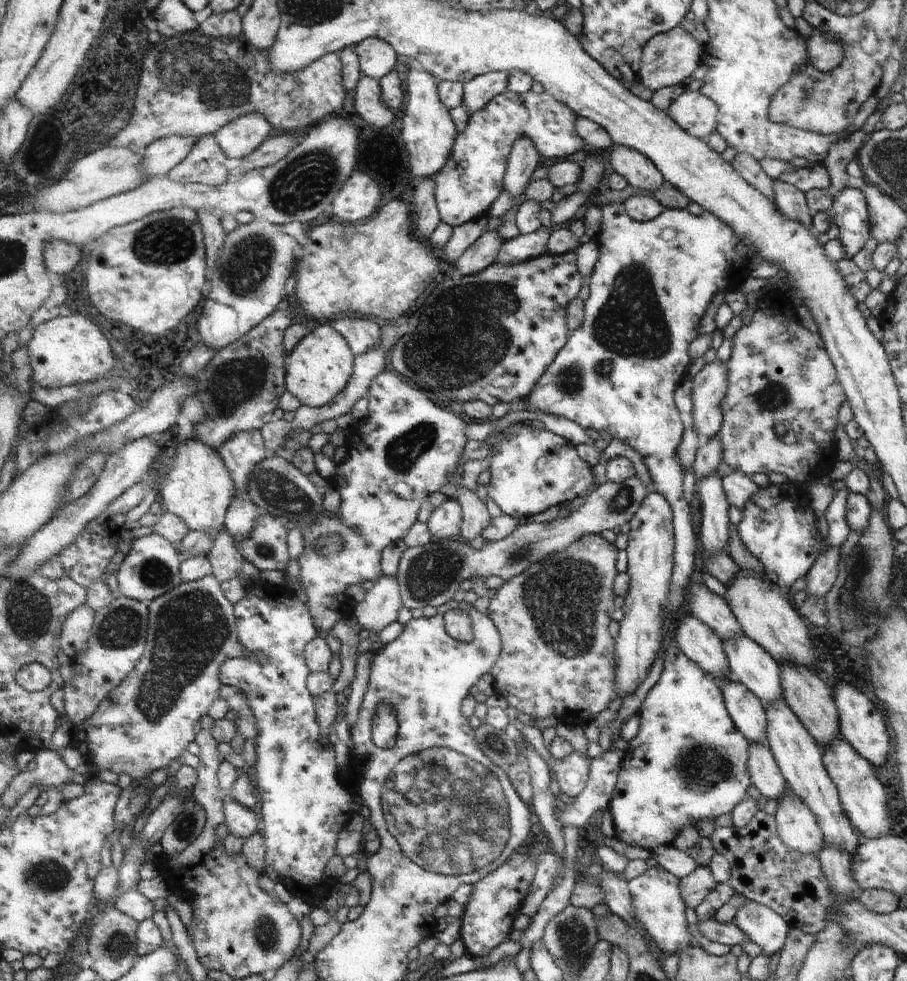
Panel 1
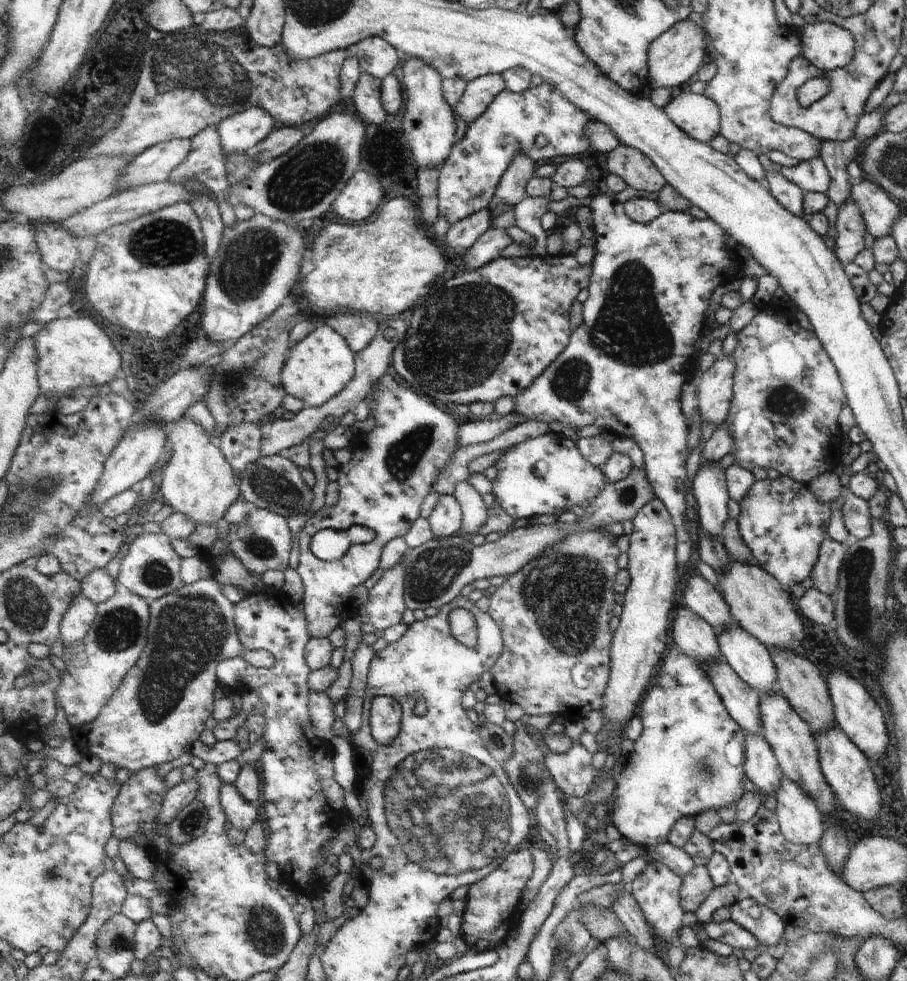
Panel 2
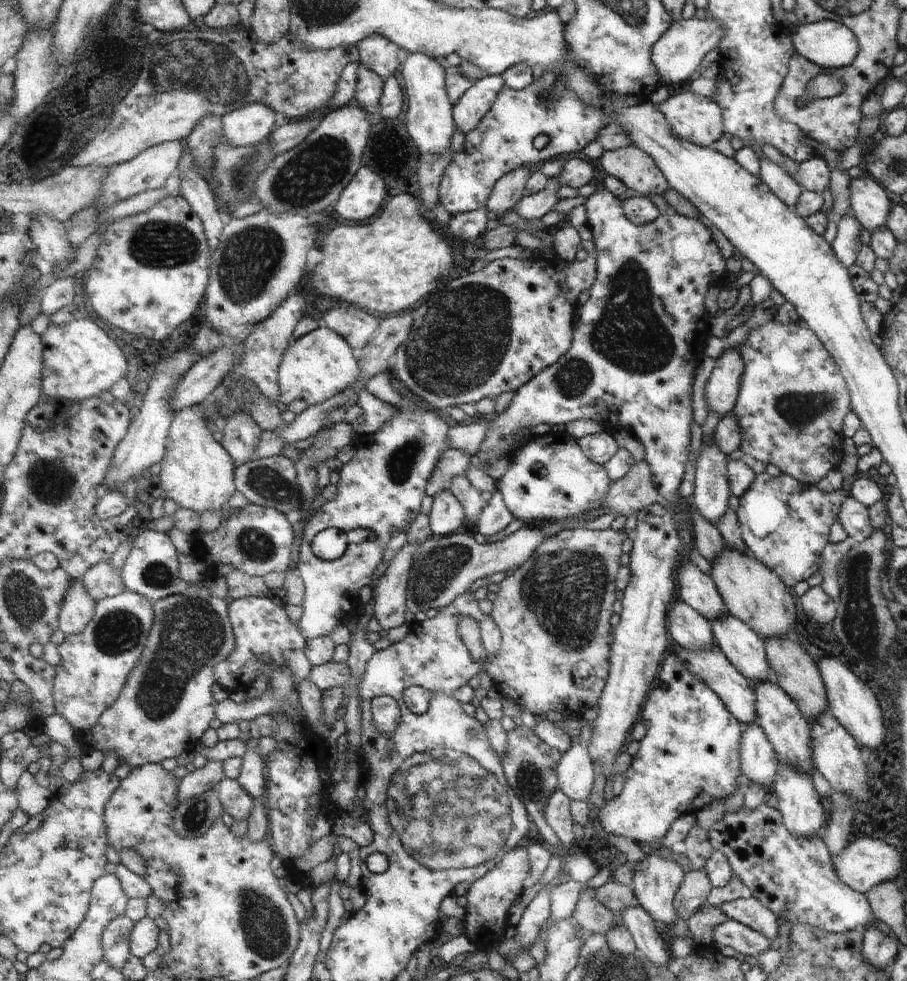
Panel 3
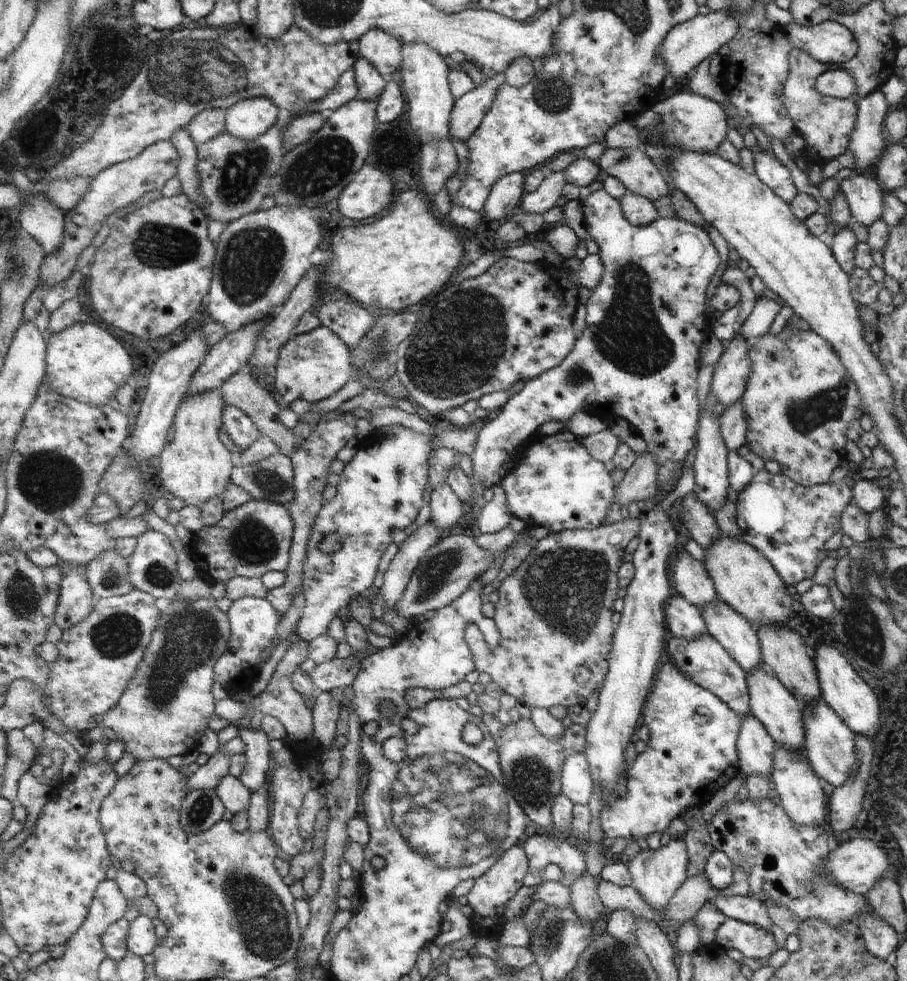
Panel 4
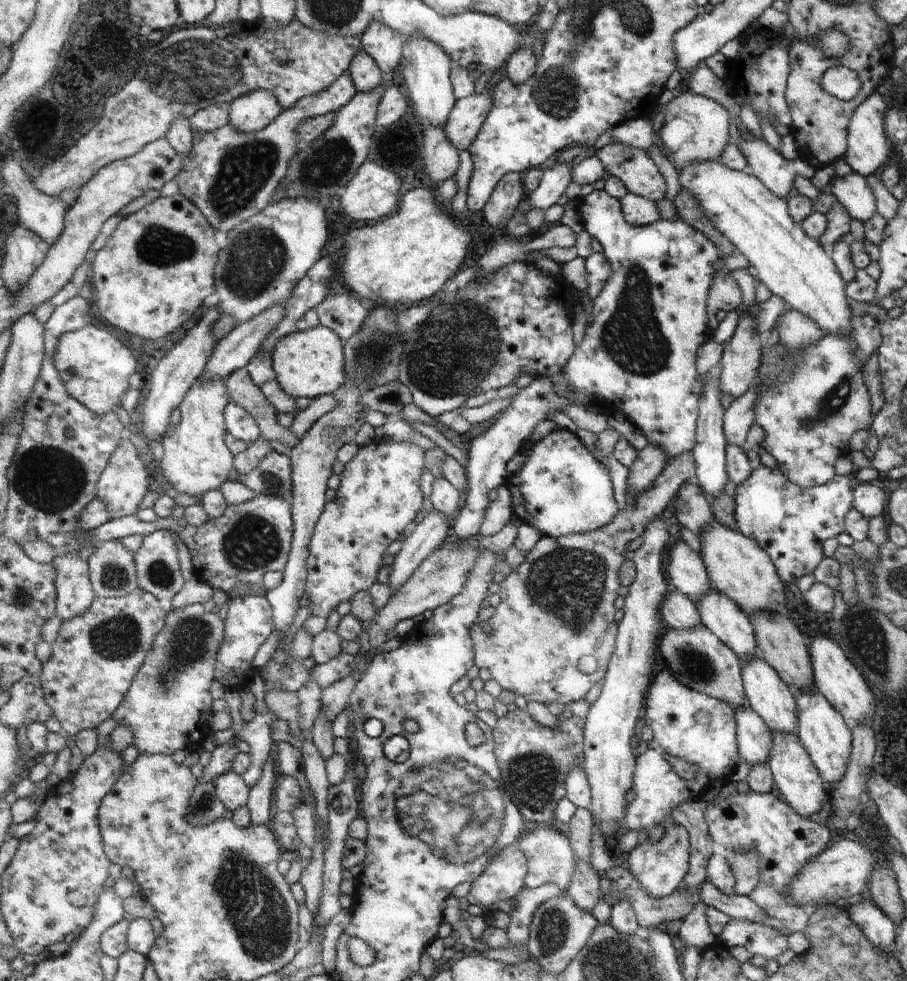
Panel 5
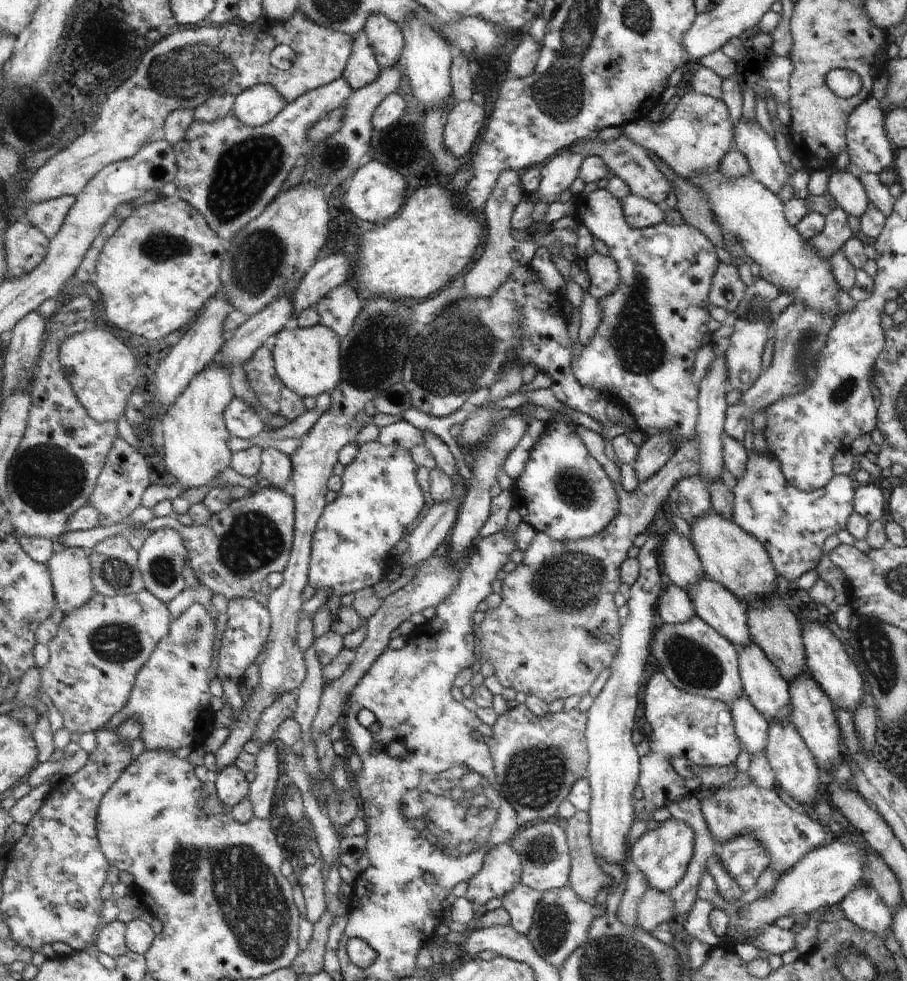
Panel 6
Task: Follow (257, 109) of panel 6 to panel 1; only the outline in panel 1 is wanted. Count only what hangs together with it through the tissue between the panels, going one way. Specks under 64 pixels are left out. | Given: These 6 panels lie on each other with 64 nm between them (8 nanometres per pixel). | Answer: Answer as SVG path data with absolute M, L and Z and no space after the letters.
M247 114L227 124L214 136L228 159L243 159L258 150L273 133L267 118L261 114Z

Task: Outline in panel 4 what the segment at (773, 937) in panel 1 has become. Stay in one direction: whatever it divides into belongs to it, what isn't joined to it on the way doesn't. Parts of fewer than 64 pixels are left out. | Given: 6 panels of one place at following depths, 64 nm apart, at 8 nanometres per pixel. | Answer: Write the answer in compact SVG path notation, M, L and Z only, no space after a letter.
M711 888L708 900L729 919L735 919L778 934L763 904L748 895L727 896Z

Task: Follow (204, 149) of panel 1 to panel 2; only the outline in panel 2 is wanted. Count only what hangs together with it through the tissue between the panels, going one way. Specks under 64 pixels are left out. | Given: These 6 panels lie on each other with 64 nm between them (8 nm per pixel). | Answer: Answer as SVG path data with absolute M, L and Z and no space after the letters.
M216 126L191 139L192 148L187 160L170 175L170 179L185 184L189 180L197 180L205 184L219 200L228 197L230 186L227 153L221 142Z

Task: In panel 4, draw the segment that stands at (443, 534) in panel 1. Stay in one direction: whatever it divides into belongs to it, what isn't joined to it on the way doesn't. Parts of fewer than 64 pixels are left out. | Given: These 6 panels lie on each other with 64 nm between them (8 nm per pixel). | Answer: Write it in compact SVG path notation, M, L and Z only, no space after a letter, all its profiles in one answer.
M441 483L430 493L430 507L432 520L446 534L459 529L459 522L463 518L463 502L459 495L449 486Z

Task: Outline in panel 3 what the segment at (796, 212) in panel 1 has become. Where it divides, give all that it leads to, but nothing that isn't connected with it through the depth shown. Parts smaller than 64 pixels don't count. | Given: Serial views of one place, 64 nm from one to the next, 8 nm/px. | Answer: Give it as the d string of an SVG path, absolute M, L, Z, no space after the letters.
M767 157L759 160L759 170L757 177L766 183L767 188L785 206L794 208L795 201L799 193L804 189L799 186L785 171L780 164L772 162Z

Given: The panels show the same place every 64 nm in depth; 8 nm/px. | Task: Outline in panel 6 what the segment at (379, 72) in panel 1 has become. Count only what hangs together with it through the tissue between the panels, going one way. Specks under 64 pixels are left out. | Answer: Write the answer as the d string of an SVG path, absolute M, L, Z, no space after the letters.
M375 13L369 17L364 31L370 38L371 46L382 68L399 64L406 45L399 23L392 21L386 14Z

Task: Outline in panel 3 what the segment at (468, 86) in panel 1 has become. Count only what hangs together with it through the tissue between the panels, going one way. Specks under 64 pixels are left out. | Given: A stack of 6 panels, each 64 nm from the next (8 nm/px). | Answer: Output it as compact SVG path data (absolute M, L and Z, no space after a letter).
M502 75L485 77L473 85L454 103L454 119L457 129L465 136L475 130L505 87L506 82Z

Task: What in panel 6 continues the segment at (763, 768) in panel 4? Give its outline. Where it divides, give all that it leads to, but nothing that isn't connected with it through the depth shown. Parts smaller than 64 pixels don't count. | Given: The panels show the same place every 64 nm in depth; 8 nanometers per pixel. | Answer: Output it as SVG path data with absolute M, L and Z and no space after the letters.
M743 694L730 702L728 707L733 719L735 736L743 744L744 751L747 751L749 757L761 752L766 743L768 722Z

